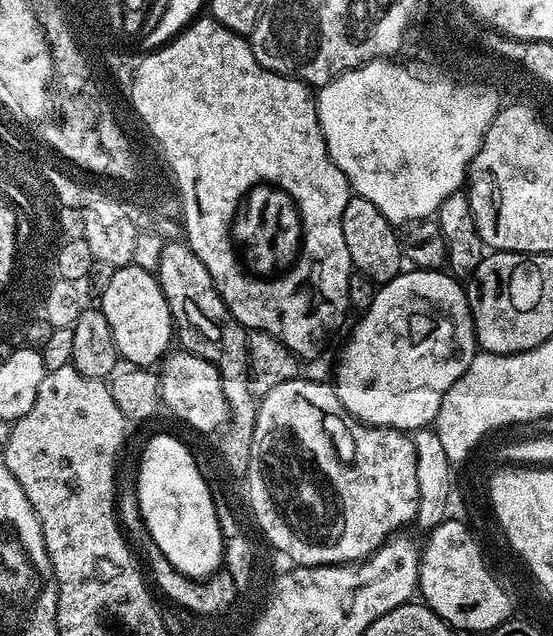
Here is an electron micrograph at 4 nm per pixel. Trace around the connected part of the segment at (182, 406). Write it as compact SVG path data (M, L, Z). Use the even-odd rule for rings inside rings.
M172 350L165 355L158 368L160 378L160 402L169 408L184 424L196 432L216 432L227 425L228 403L222 394L222 378L218 370L206 358L187 350Z

